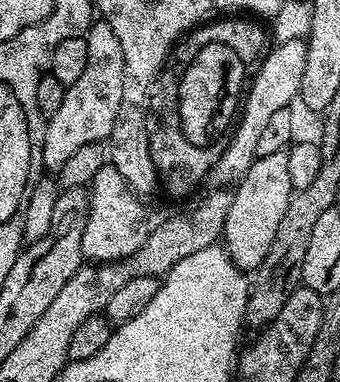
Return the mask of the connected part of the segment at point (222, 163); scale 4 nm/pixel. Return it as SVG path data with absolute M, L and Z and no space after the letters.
M306 39L290 40L284 41L283 43L278 43L275 46L275 51L273 49L267 50L265 52L264 58L257 64L256 70L258 72L253 72L252 82L249 84L248 90L244 95L244 102L240 107L240 114L236 119L236 126L233 128L232 134L229 136L227 148L224 149L223 156L220 157L219 161L213 167L213 178L218 178L219 184L226 185L226 182L231 179L231 181L237 181L242 178L243 175L248 173L248 169L254 164L256 158L256 144L260 138L260 133L266 128L267 122L274 116L279 109L284 109L285 107L290 107L291 104L299 98L298 90L302 84L302 78L304 77L304 61L306 60Z

